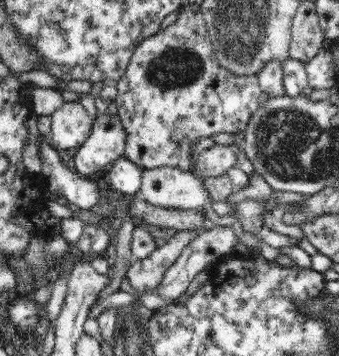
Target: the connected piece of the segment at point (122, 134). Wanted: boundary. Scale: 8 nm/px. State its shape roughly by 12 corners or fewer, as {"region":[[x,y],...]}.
{"region":[[117,115],[97,116],[73,157],[88,176],[123,157],[126,129]]}

